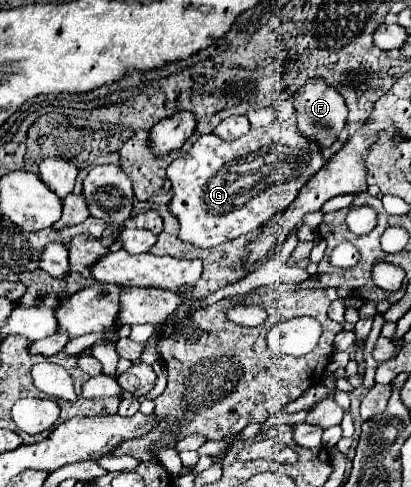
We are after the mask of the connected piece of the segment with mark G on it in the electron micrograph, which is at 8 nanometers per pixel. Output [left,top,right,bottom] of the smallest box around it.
[167,114,323,248]

